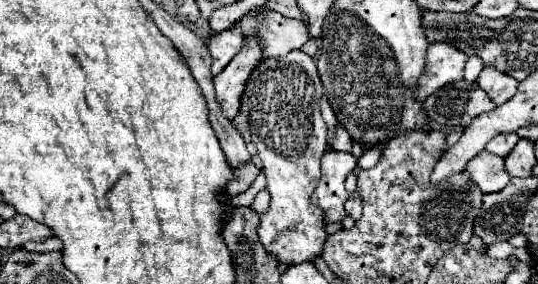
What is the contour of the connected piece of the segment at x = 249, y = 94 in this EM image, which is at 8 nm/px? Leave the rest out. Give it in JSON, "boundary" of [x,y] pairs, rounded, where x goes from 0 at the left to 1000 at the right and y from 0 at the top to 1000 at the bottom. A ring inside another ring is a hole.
{"boundary":[[[556,173],[533,187],[526,208],[504,208],[504,201],[485,208],[481,229],[467,250],[455,292],[452,342],[448,342],[448,398],[463,426],[467,496],[474,504],[481,553],[489,567],[485,609],[496,623],[496,673],[504,687],[500,736],[485,757],[478,820],[493,877],[515,898],[522,926],[548,933],[548,926],[578,919],[582,905],[597,898],[600,856],[608,842],[600,743],[578,715],[578,680],[597,616],[597,553],[608,532],[608,482],[604,482],[608,447],[604,447],[604,426],[597,412],[597,377],[593,377],[597,342],[600,342],[600,299],[589,257],[589,229],[578,194]]]}

